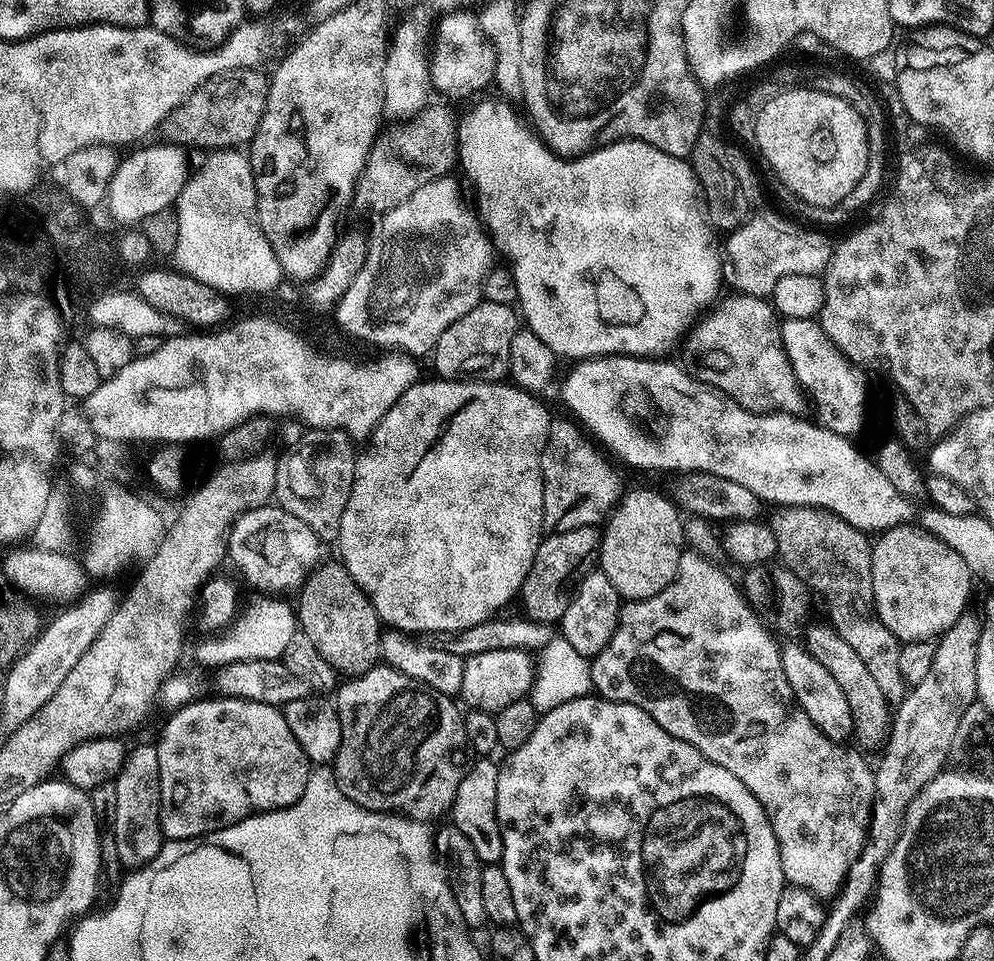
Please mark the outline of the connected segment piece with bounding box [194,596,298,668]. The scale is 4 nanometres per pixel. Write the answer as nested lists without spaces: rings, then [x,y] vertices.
[[[260,596],[256,599],[256,606],[246,609],[234,618],[240,624],[240,629],[230,626],[226,634],[208,634],[195,643],[194,648],[204,648],[204,640],[208,643],[208,648],[204,648],[204,652],[208,652],[208,660],[205,660],[203,667],[217,668],[232,661],[279,660],[283,657],[287,643],[298,630],[295,607],[276,596]]]

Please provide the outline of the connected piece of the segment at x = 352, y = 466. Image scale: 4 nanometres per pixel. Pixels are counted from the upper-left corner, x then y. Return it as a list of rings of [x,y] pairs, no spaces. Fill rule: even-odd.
[[[313,428],[304,430],[284,453],[279,453],[276,462],[275,503],[286,514],[294,514],[298,522],[306,522],[325,542],[340,538],[342,513],[354,486],[357,453],[352,447],[353,441],[339,428]]]

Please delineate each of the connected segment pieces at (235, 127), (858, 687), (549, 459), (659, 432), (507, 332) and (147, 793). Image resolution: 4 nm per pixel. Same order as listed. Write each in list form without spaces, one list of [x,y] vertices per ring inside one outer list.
[[[235,68],[210,78],[160,123],[159,135],[168,142],[194,144],[207,150],[232,150],[254,138],[266,110],[270,80],[256,68]]]
[[[818,624],[810,629],[802,637],[802,643],[811,656],[818,658],[818,662],[826,666],[826,671],[834,678],[834,682],[842,686],[842,694],[846,694],[846,703],[850,705],[855,739],[860,739],[868,748],[876,748],[879,744],[881,747],[888,739],[890,705],[876,679],[870,675],[868,667],[862,663],[862,658],[858,658],[858,653],[846,643],[846,638],[839,636],[835,628],[826,624]]]
[[[553,419],[540,459],[544,483],[544,527],[549,533],[603,525],[622,497],[620,476],[615,468],[617,465],[589,439],[585,429],[575,419],[567,419]]]
[[[597,356],[595,358],[581,360],[575,365],[576,369],[564,380],[564,404],[573,412],[569,413],[571,413],[617,461],[625,460],[632,468],[645,468],[648,472],[672,472],[671,474],[709,472],[710,474],[716,474],[720,478],[728,478],[731,482],[736,482],[741,486],[746,486],[746,489],[755,494],[765,505],[783,506],[786,504],[794,504],[796,506],[824,508],[826,511],[834,513],[838,518],[850,522],[850,526],[854,526],[858,531],[865,534],[886,532],[889,528],[897,528],[898,525],[909,523],[909,521],[913,519],[913,501],[900,494],[898,490],[886,480],[881,470],[879,470],[877,461],[872,458],[867,460],[867,458],[852,445],[855,443],[853,443],[849,437],[834,434],[831,430],[821,426],[819,423],[813,422],[813,424],[811,424],[808,420],[800,420],[804,418],[799,418],[794,414],[786,412],[770,412],[765,414],[746,410],[742,406],[738,406],[738,402],[734,402],[729,396],[723,396],[718,389],[711,388],[708,384],[704,384],[700,380],[695,380],[679,363],[676,363],[677,365],[667,364],[666,361],[667,359],[664,358],[645,358],[643,356]]]
[[[484,300],[470,310],[470,314],[462,314],[458,322],[446,326],[438,338],[430,360],[436,363],[437,377],[446,380],[478,380],[481,382],[500,382],[509,375],[510,342],[514,342],[514,334],[518,331],[518,312],[513,305],[499,305],[497,302]]]
[[[155,743],[140,744],[136,749],[133,747],[127,753],[114,783],[118,790],[118,803],[110,830],[118,846],[120,867],[124,870],[139,870],[149,864],[166,843],[166,837],[160,825],[160,771]]]

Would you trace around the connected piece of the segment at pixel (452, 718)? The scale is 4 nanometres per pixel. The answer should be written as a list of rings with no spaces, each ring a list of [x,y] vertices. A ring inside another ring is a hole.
[[[377,666],[366,674],[345,679],[335,689],[334,703],[342,722],[342,742],[338,746],[334,771],[342,794],[346,794],[350,802],[366,810],[395,812],[425,822],[433,822],[443,812],[444,815],[451,813],[470,760],[464,718],[461,709],[456,709],[457,701],[453,697],[398,670]]]

